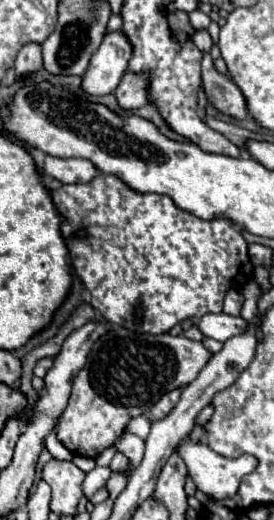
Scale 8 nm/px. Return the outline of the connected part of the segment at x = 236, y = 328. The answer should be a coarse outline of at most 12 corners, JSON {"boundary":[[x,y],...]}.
{"boundary":[[226,313],[204,315],[198,329],[216,341],[248,331],[248,321]]}

